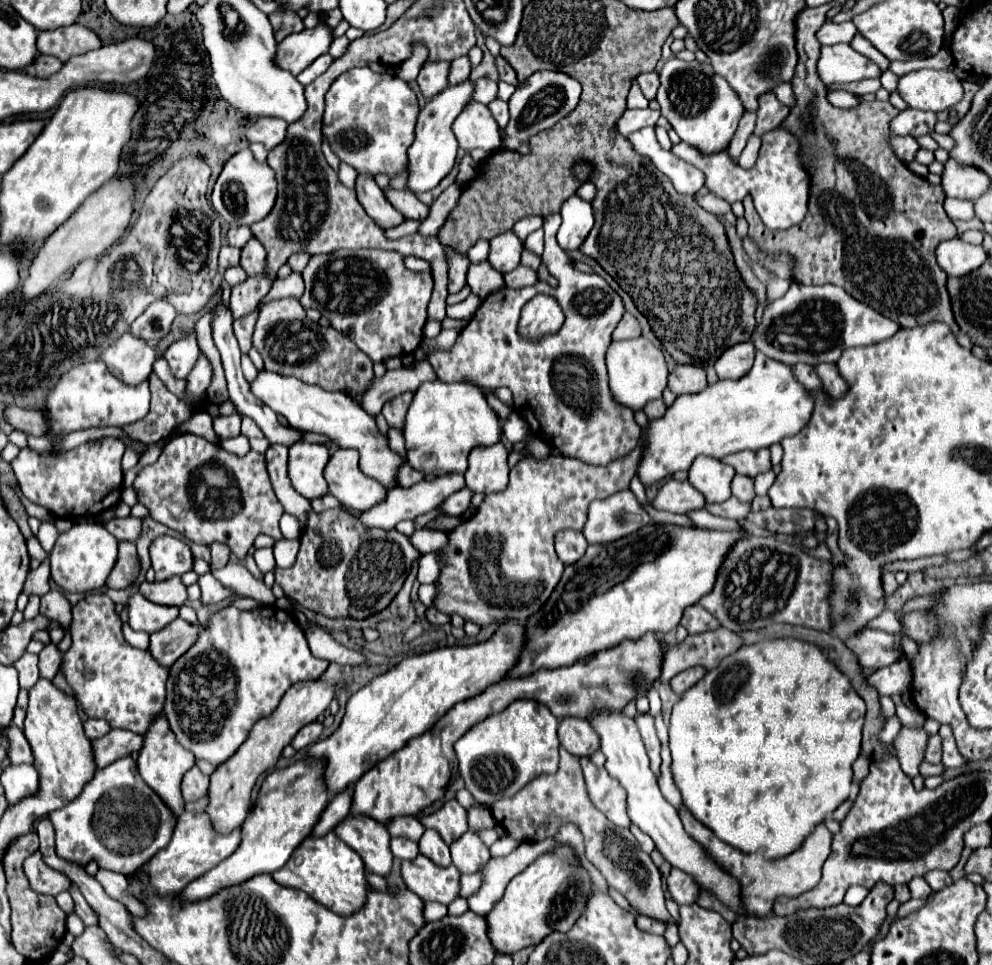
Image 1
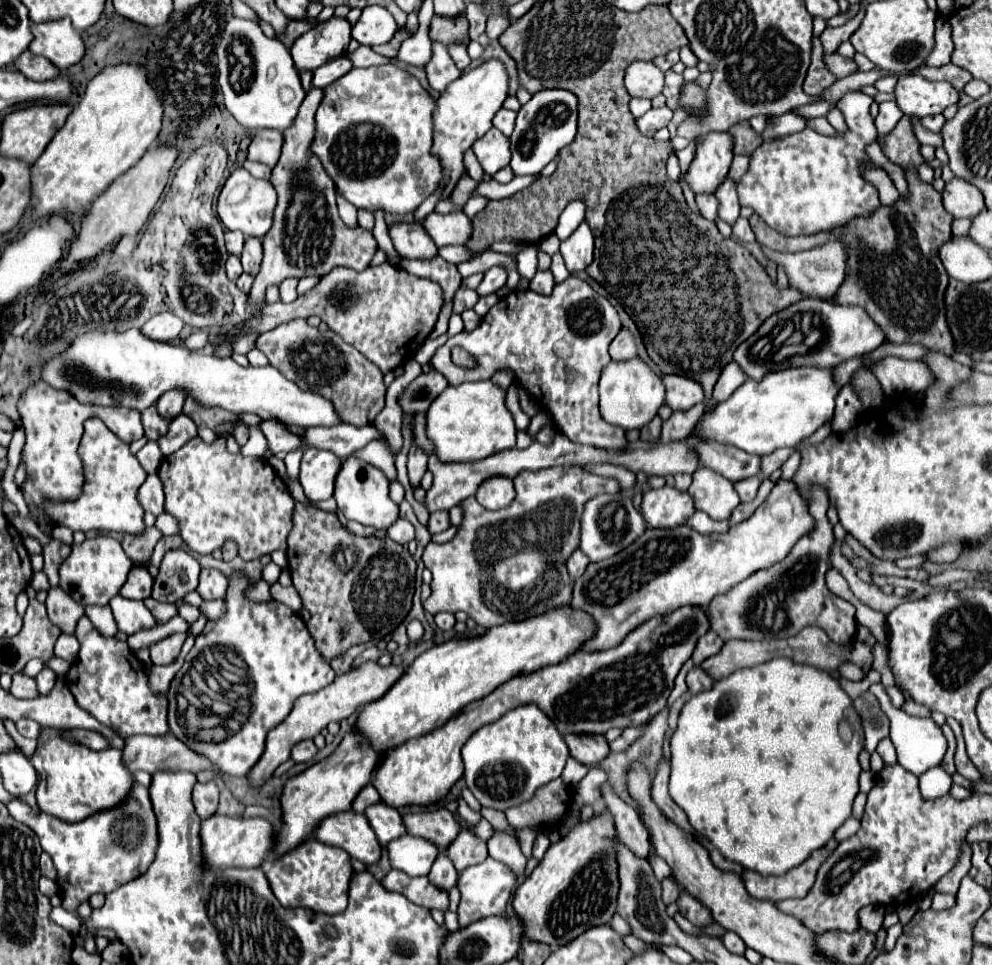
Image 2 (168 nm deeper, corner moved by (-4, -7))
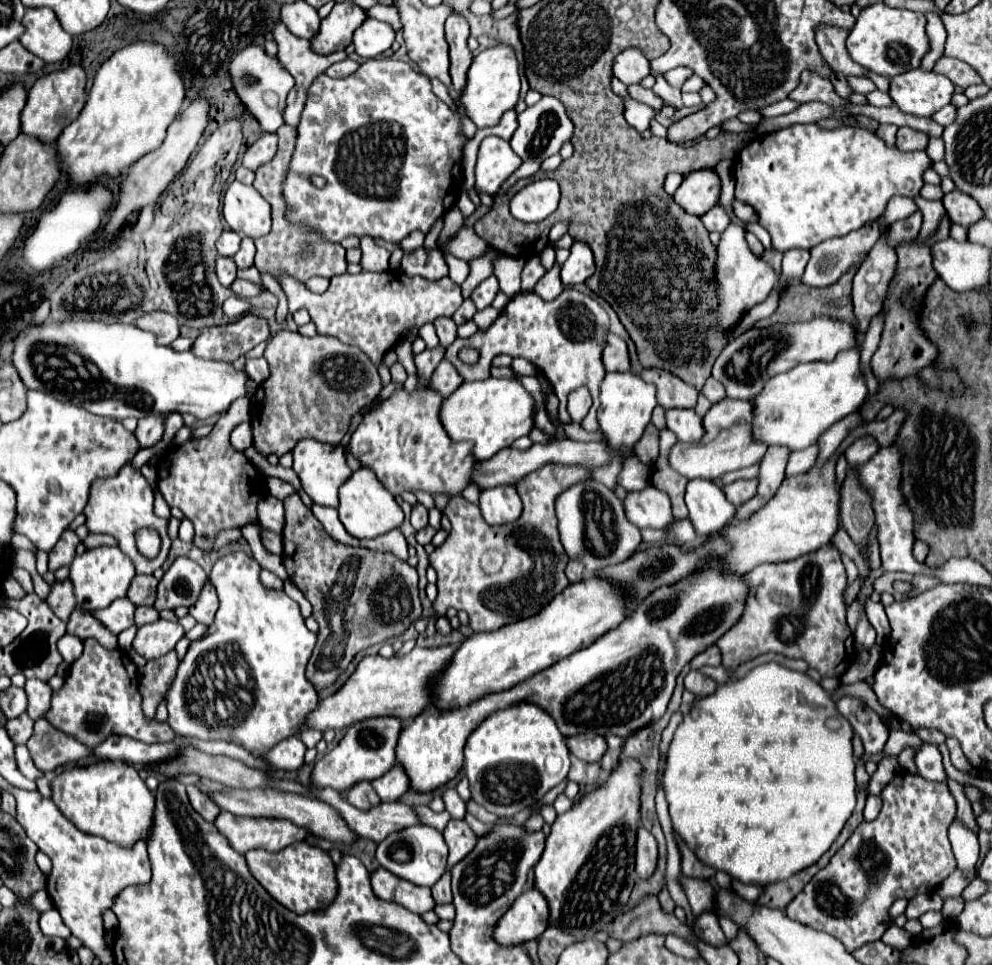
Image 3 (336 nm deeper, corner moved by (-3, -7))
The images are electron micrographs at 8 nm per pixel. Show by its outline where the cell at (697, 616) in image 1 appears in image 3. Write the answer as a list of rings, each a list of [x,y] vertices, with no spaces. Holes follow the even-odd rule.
[[[717,645],[705,649],[703,653],[699,653],[693,661],[691,661],[691,669],[699,669],[703,665],[711,665],[711,667],[719,667],[721,665],[721,651]]]

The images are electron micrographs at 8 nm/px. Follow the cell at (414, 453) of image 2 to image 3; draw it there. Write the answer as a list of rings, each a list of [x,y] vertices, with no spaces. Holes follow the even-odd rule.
[[[415,505],[415,507],[413,507],[411,525],[415,527],[415,531],[421,531],[423,527],[427,527],[427,509],[425,509],[423,505]]]

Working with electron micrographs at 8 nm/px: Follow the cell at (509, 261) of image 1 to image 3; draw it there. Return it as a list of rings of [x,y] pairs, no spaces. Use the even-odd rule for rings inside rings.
[[[493,275],[479,283],[479,285],[475,287],[473,295],[471,295],[471,299],[473,299],[473,303],[475,303],[477,311],[481,311],[481,309],[489,307],[489,305],[491,305],[491,301],[495,299],[497,291],[499,291],[499,283],[497,283],[497,279],[495,279]]]

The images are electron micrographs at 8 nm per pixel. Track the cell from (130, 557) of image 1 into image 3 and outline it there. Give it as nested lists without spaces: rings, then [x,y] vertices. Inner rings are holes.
[[[137,575],[129,587],[129,601],[135,605],[153,605],[157,595],[157,579],[153,575]]]

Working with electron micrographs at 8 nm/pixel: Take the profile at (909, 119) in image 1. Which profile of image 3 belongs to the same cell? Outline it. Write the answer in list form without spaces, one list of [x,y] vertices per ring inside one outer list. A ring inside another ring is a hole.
[[[947,105],[947,107],[943,107],[941,111],[937,111],[935,115],[933,115],[933,119],[939,123],[939,125],[951,125],[953,121],[955,121],[955,115],[957,115],[957,107],[955,105]]]

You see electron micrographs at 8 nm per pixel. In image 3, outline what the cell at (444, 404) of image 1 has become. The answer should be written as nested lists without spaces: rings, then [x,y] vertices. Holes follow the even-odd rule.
[[[495,379],[463,383],[449,395],[441,409],[441,423],[453,441],[473,441],[479,461],[491,459],[497,451],[507,449],[515,439],[529,435],[535,427],[535,399],[517,379]]]

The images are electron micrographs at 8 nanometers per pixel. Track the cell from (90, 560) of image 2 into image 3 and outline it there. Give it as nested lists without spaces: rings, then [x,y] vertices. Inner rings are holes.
[[[97,547],[89,549],[83,555],[77,555],[71,563],[71,575],[75,595],[77,595],[77,607],[85,611],[97,611],[109,607],[115,599],[127,597],[127,589],[131,585],[131,579],[135,577],[135,567],[127,555],[119,547]]]

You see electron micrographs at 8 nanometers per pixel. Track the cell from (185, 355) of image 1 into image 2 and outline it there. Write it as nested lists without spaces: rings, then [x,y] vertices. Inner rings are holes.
[[[180,389],[168,391],[168,393],[164,393],[164,395],[158,399],[158,411],[160,411],[160,415],[174,419],[176,415],[182,413],[184,401],[186,401],[184,391],[180,391]]]

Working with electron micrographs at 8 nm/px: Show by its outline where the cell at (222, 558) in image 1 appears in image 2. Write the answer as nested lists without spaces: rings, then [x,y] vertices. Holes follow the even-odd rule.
[[[202,569],[198,593],[202,595],[204,601],[224,599],[226,589],[228,589],[228,579],[218,569]]]

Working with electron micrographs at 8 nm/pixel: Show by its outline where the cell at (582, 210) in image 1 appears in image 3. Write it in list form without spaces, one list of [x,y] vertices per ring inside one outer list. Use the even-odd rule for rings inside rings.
[[[573,243],[571,255],[561,269],[561,283],[565,287],[585,283],[593,273],[595,273],[595,261],[591,249],[585,243]]]

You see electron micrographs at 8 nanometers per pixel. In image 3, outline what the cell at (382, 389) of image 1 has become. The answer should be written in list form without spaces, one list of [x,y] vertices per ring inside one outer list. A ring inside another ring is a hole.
[[[443,359],[437,365],[437,369],[435,369],[433,377],[431,377],[431,387],[435,387],[445,397],[451,395],[461,383],[463,383],[463,377],[455,371],[455,367],[447,359]]]

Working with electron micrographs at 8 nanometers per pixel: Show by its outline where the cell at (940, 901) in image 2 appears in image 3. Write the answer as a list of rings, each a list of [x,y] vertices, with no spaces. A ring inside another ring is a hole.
[[[929,911],[929,913],[921,915],[919,921],[921,921],[923,929],[931,929],[931,927],[937,927],[939,923],[943,923],[943,915],[941,915],[941,911]]]

